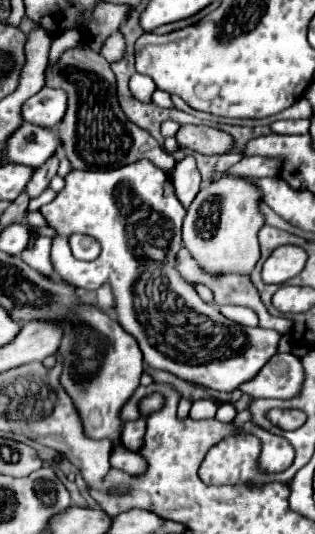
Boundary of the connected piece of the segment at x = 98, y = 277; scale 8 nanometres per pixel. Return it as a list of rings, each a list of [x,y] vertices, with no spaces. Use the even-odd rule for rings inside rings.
[[[138,160],[134,164],[126,164],[108,172],[84,172],[72,170],[66,178],[66,186],[54,202],[42,206],[42,216],[48,220],[52,228],[56,228],[58,236],[52,244],[52,262],[56,276],[66,280],[72,286],[80,286],[86,290],[96,290],[102,284],[108,284],[116,298],[116,314],[118,322],[126,332],[130,332],[144,354],[144,362],[152,368],[172,372],[182,380],[190,380],[214,390],[234,392],[240,384],[252,380],[266,360],[270,360],[278,352],[278,342],[282,338],[280,332],[268,328],[246,328],[236,324],[220,314],[216,304],[206,304],[196,290],[178,274],[176,258],[182,246],[180,228],[186,216],[184,206],[178,202],[170,176],[154,166],[150,160]],[[70,234],[88,234],[94,236],[102,244],[102,254],[98,260],[84,262],[72,256],[68,246]],[[208,354],[236,354],[226,360],[208,360]]]

